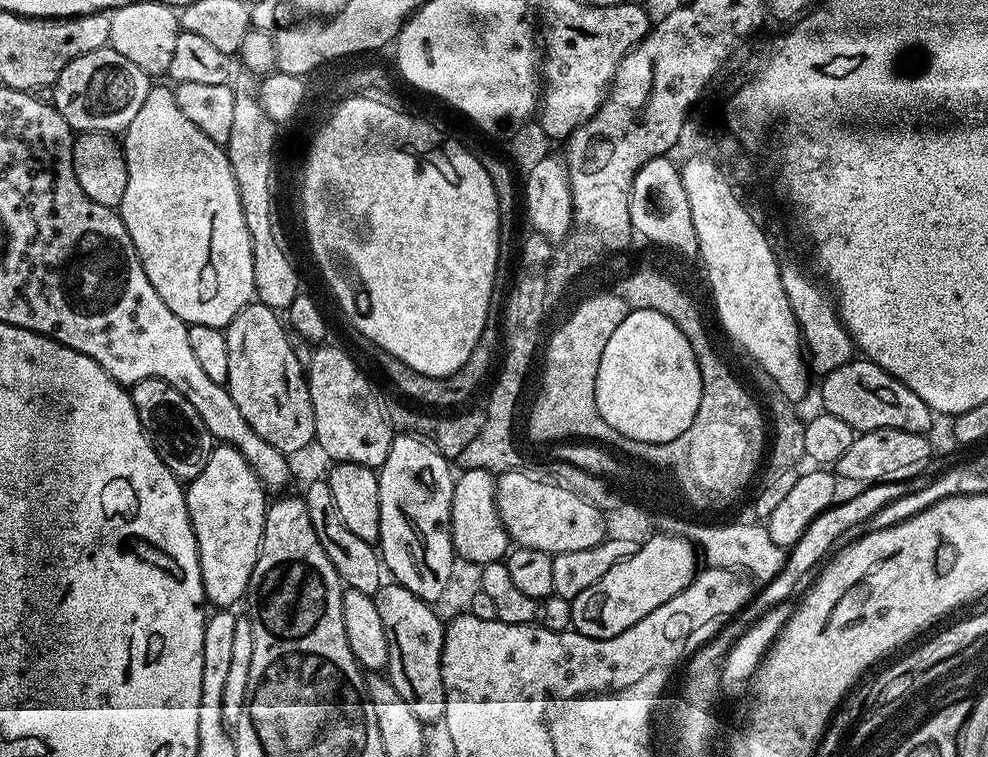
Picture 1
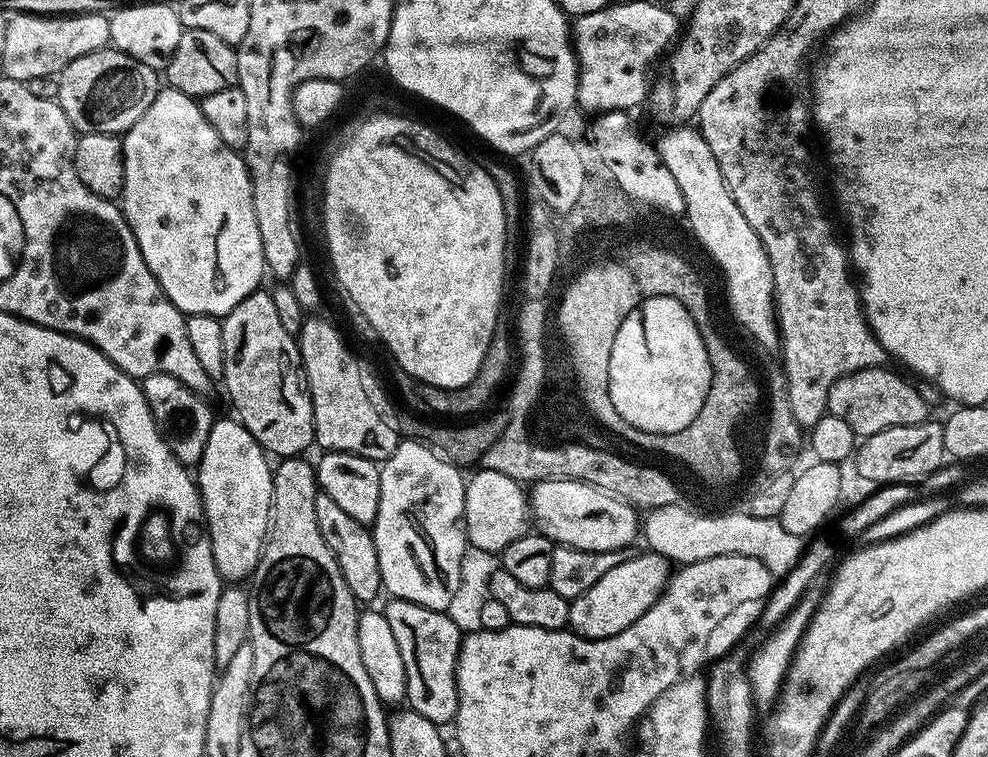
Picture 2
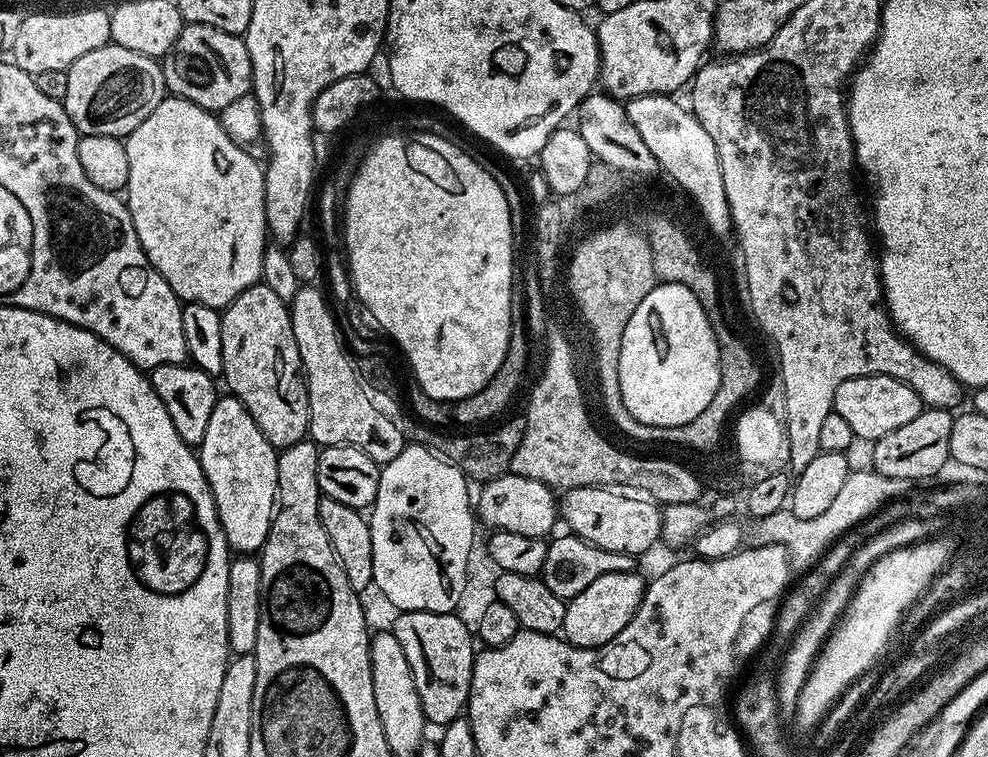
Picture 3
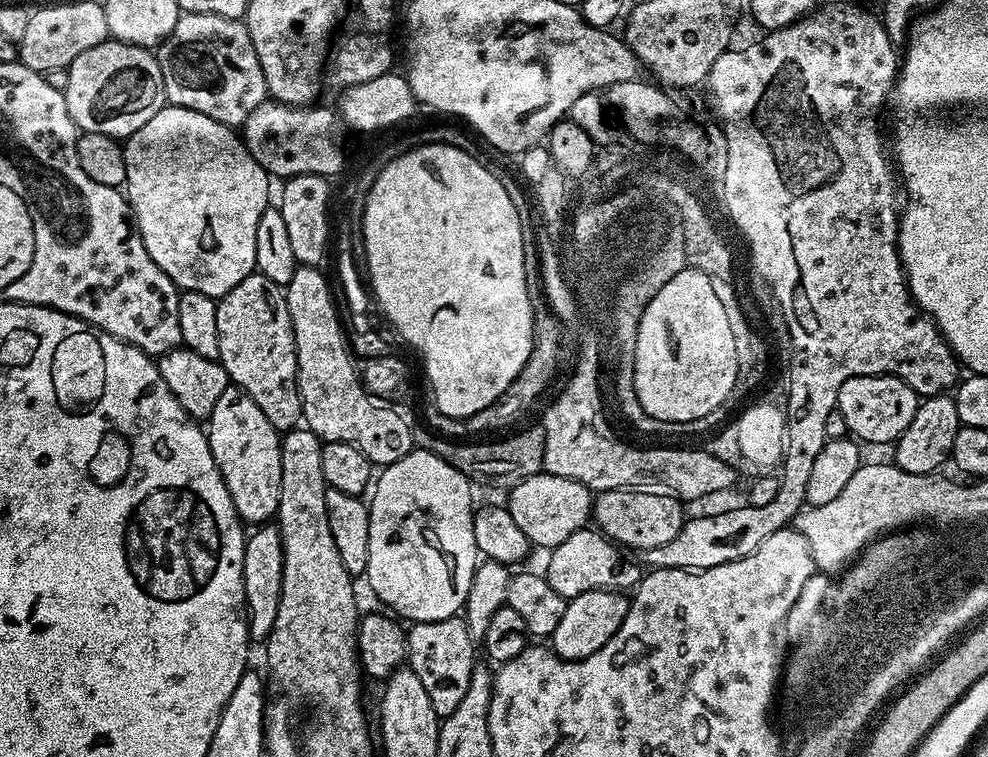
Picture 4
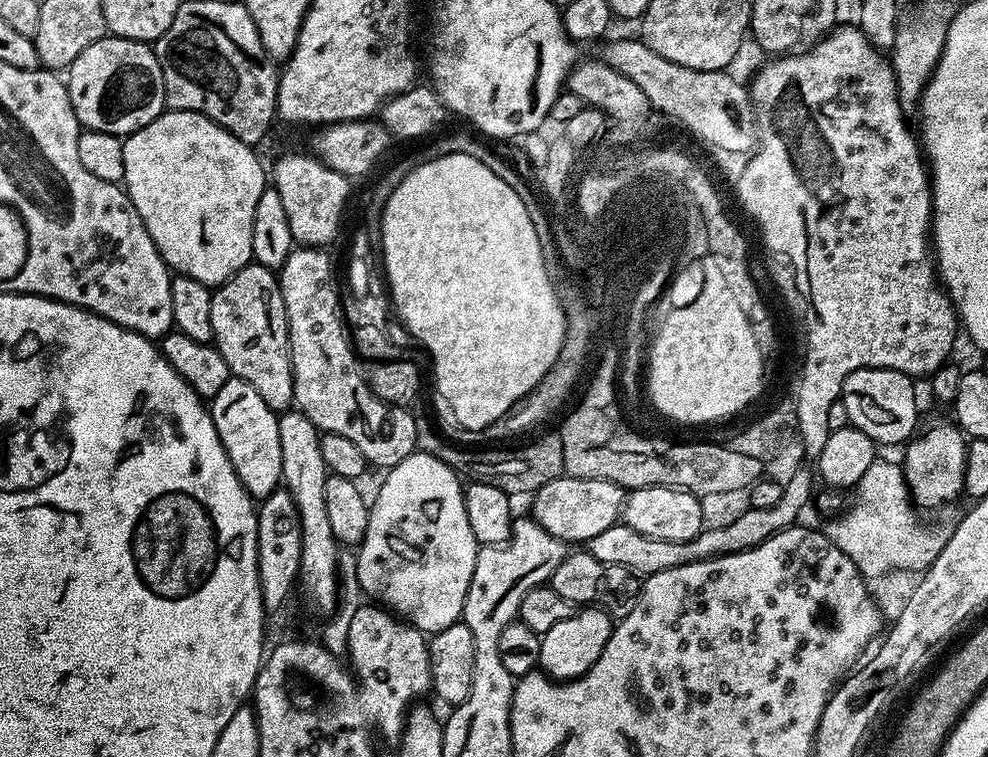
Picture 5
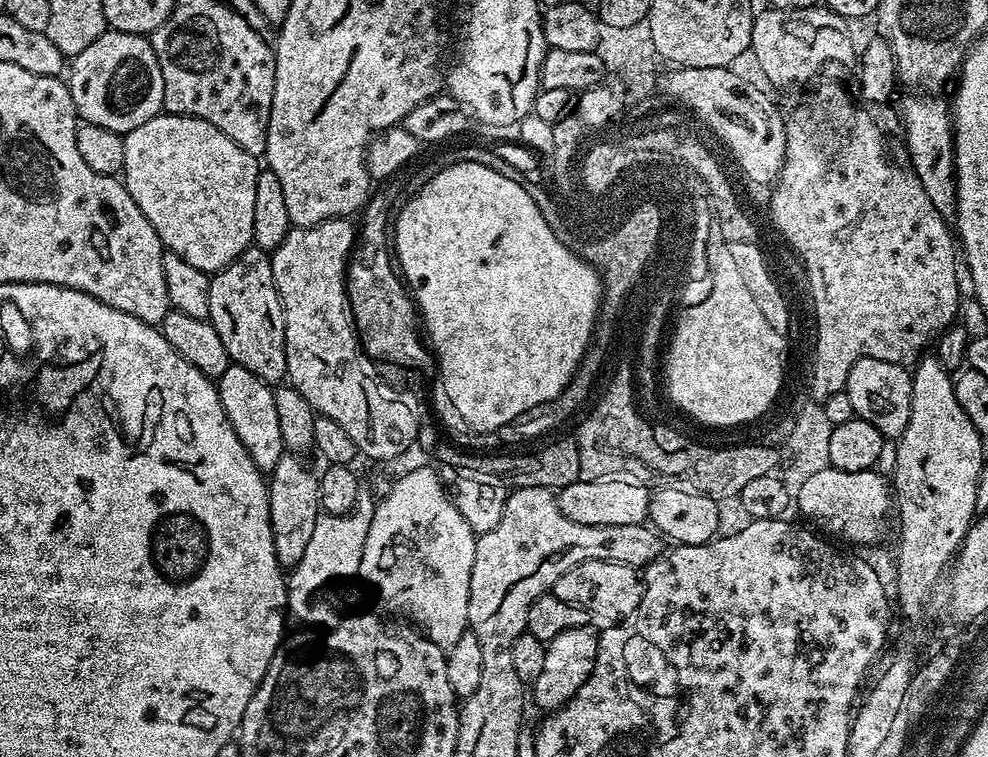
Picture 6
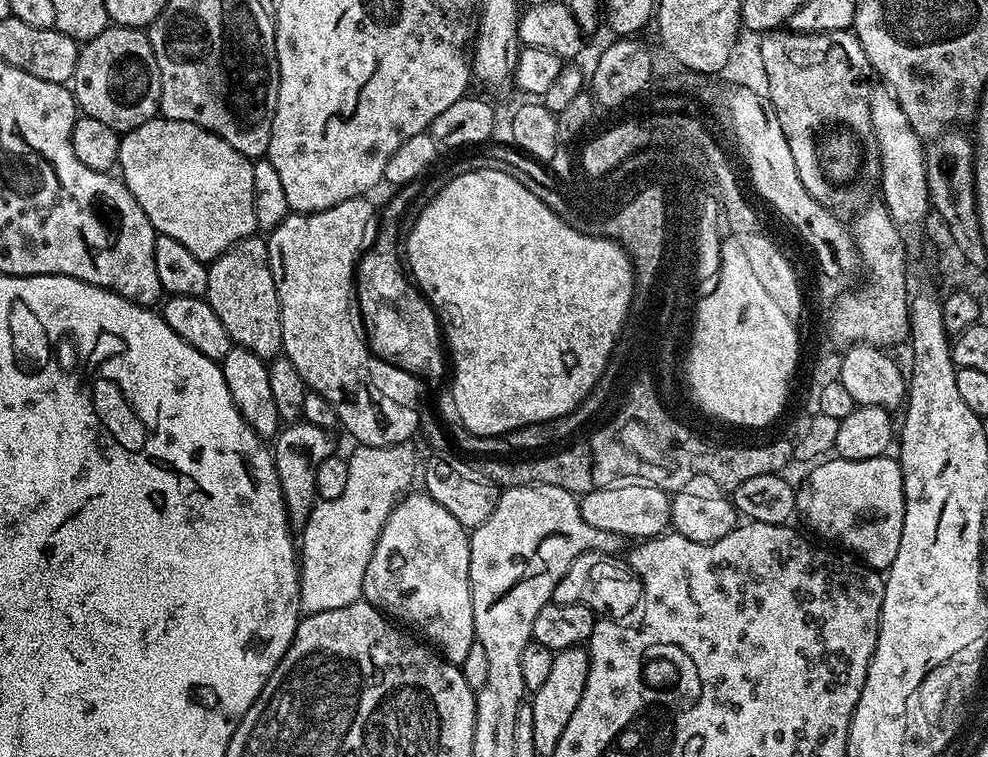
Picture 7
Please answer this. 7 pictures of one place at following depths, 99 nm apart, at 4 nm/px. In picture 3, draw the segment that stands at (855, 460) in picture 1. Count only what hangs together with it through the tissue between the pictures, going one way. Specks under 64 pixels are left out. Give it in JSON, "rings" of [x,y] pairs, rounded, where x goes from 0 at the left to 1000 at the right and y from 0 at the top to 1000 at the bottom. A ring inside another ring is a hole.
{"rings":[[[935,539],[929,552],[917,557],[917,563],[909,563],[909,568],[901,568],[893,579],[882,588],[882,617],[897,631],[905,631],[922,637],[922,634],[942,635],[955,613],[961,612],[962,571],[966,550],[957,539]]]}

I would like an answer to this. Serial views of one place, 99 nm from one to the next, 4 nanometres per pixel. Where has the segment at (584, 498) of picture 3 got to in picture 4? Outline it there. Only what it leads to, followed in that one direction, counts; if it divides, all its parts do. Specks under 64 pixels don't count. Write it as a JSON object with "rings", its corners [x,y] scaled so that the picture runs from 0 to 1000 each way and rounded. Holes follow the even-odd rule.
{"rings":[[[627,645],[620,650],[608,650],[601,661],[601,687],[605,694],[606,701],[610,703],[620,719],[629,725],[645,724],[651,727],[661,724],[662,721],[671,721],[672,717],[678,716],[690,700],[694,686],[692,678],[693,667],[685,657],[671,647],[637,647]]]}

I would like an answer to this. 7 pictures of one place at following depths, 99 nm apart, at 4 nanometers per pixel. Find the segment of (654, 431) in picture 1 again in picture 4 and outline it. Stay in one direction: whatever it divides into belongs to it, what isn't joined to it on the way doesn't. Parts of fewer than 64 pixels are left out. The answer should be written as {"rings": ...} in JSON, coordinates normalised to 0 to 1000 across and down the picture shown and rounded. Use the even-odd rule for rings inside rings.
{"rings":[[[693,351],[662,388],[649,417],[639,509],[648,507],[648,528],[656,534],[656,544],[664,544],[665,552],[692,555],[709,550],[709,544],[718,544],[721,534],[729,534],[737,513],[743,511],[746,478],[745,464],[741,461],[741,439],[737,439],[733,407],[729,407],[720,373],[720,366]]]}

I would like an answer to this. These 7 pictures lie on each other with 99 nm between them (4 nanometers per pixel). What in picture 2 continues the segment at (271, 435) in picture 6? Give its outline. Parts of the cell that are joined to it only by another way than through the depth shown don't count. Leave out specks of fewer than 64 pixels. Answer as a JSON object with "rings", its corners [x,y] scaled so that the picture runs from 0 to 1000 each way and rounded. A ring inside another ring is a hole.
{"rings":[[[220,554],[216,559],[213,579],[209,579],[209,594],[204,594],[204,605],[197,620],[196,633],[202,647],[209,705],[217,727],[217,748],[221,748],[224,768],[247,769],[259,754],[263,734],[267,729],[267,715],[271,711],[277,618],[274,612],[271,614],[272,598],[259,583],[257,573],[253,573],[253,568],[249,568],[249,563],[243,559],[242,554],[234,554]]]}

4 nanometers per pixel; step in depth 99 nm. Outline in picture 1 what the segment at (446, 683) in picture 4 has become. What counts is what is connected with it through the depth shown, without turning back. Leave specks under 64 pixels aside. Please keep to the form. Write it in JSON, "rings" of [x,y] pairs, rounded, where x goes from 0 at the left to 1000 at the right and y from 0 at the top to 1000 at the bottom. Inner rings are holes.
{"rings":[[[386,770],[381,781],[383,811],[387,811],[387,827],[391,827],[391,848],[395,853],[391,892],[399,911],[411,922],[415,938],[425,955],[433,958],[449,950],[449,902],[447,901],[447,853],[450,820],[440,808],[434,794],[420,787],[403,770]]]}

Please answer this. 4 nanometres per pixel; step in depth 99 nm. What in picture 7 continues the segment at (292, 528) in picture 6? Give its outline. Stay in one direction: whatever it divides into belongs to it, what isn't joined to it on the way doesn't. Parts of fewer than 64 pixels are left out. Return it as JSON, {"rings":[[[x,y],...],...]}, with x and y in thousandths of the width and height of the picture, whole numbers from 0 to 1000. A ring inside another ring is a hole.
{"rings":[[[305,556],[286,564],[277,579],[275,593],[278,620],[281,621],[281,637],[285,642],[291,684],[297,694],[307,695],[316,678],[316,670],[322,663],[320,637],[314,631],[314,626],[319,625],[326,609],[341,598],[342,592],[336,575],[333,567]]]}

